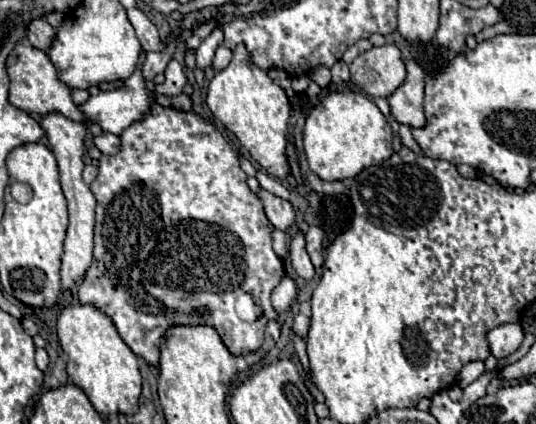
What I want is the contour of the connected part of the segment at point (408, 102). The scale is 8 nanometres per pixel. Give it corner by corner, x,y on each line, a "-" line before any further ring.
411,58
405,62
407,68
407,76
405,82
389,96
389,106
391,106
391,114
395,116
397,122
403,122
407,126
423,126
423,78
425,72
423,68

